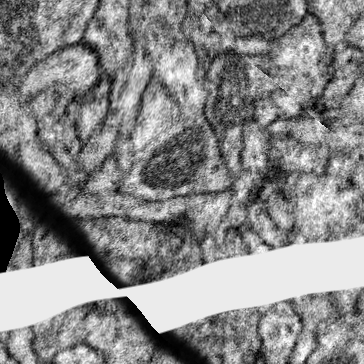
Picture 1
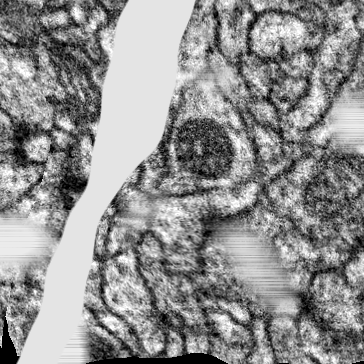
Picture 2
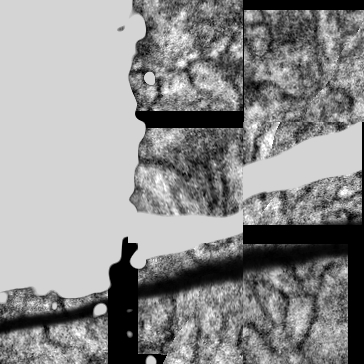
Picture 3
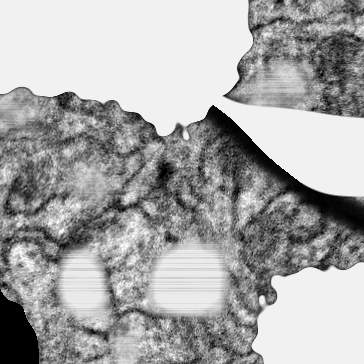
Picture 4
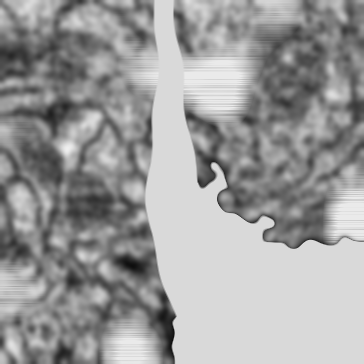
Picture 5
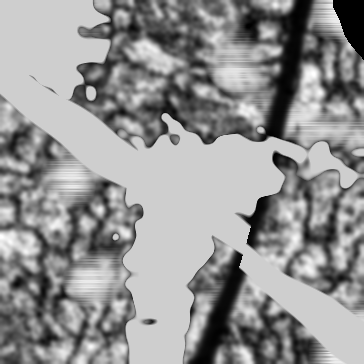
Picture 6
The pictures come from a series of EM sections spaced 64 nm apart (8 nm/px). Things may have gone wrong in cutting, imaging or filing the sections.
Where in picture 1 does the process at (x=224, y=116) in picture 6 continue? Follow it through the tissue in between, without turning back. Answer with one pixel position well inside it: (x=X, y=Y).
(x=104, y=183)

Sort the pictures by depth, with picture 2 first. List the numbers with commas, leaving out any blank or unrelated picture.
2, 1, 5, 4, 3, 6

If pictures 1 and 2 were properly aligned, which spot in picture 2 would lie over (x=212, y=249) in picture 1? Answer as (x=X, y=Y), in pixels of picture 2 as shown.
(x=184, y=250)

